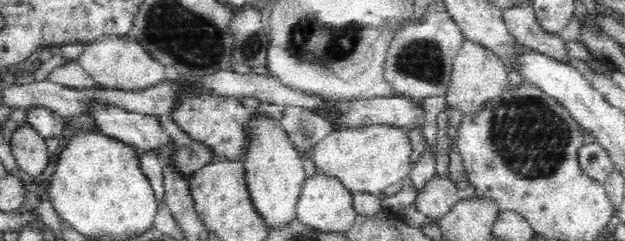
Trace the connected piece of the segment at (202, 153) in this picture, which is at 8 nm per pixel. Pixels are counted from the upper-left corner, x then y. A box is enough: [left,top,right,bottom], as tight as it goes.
[174,140,216,177]

